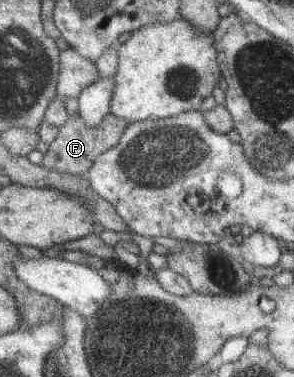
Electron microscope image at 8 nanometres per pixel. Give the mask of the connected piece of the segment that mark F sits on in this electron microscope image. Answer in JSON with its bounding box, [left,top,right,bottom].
[42,112,129,175]

